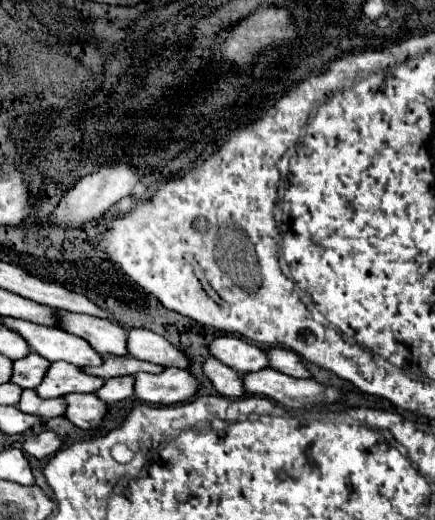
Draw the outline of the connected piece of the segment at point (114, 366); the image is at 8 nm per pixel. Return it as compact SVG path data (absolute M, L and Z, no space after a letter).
M104 356L104 364L96 368L84 368L86 374L100 376L100 378L116 378L116 376L126 376L126 374L138 374L138 372L150 372L150 374L160 374L164 366L150 364L144 360L128 358L128 356Z

